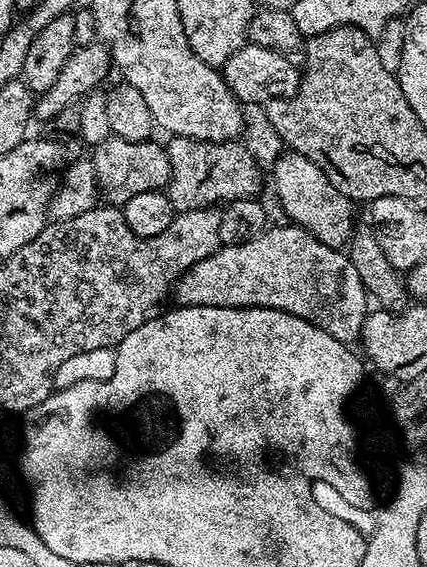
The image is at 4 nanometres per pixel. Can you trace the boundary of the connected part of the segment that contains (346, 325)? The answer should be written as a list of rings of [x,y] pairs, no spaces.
[[[270,225],[259,236],[243,244],[222,246],[214,254],[207,256],[207,260],[199,260],[199,264],[187,270],[173,285],[172,301],[178,306],[266,306],[272,310],[282,310],[291,316],[299,316],[299,320],[307,320],[315,324],[315,328],[323,328],[323,332],[335,336],[335,340],[346,344],[356,343],[360,339],[361,325],[367,313],[367,293],[348,253],[342,252],[338,247],[323,244],[302,226],[284,225]]]

